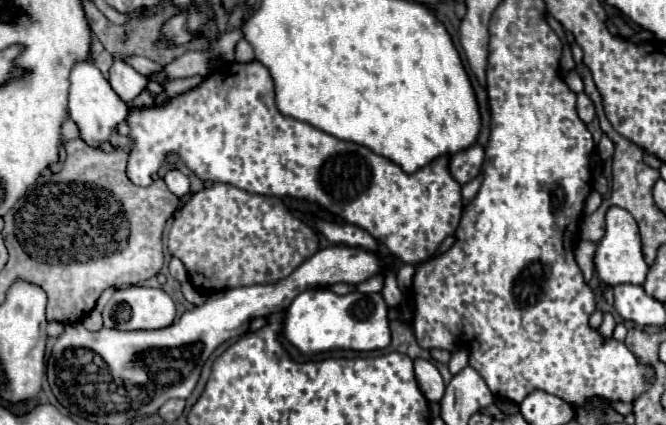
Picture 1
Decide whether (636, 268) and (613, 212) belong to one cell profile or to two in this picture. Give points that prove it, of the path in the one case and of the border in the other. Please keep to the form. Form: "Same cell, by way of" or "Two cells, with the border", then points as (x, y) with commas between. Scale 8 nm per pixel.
Same cell, by way of (617, 265), (612, 230)

